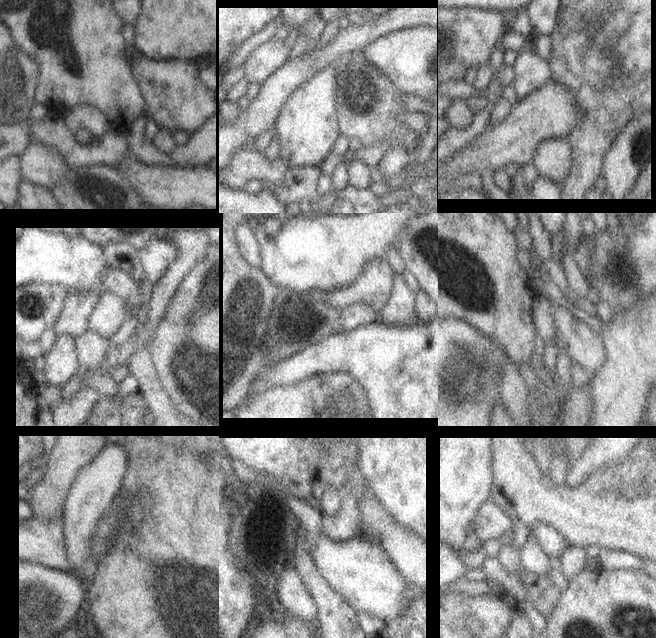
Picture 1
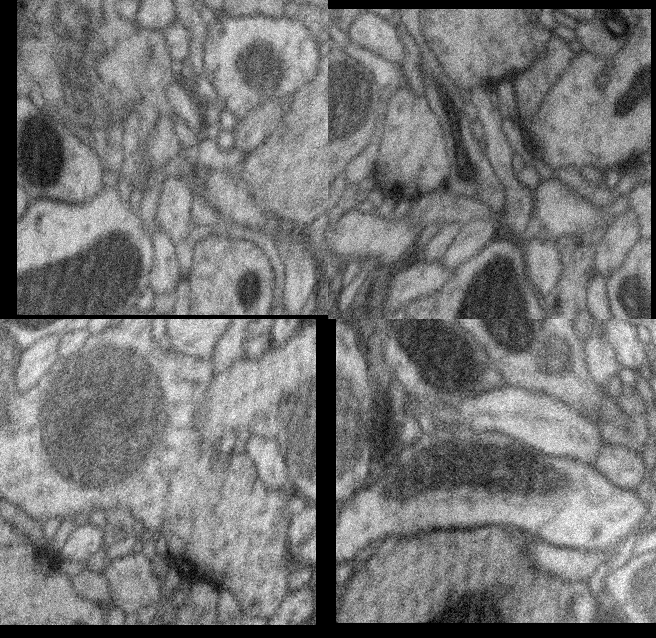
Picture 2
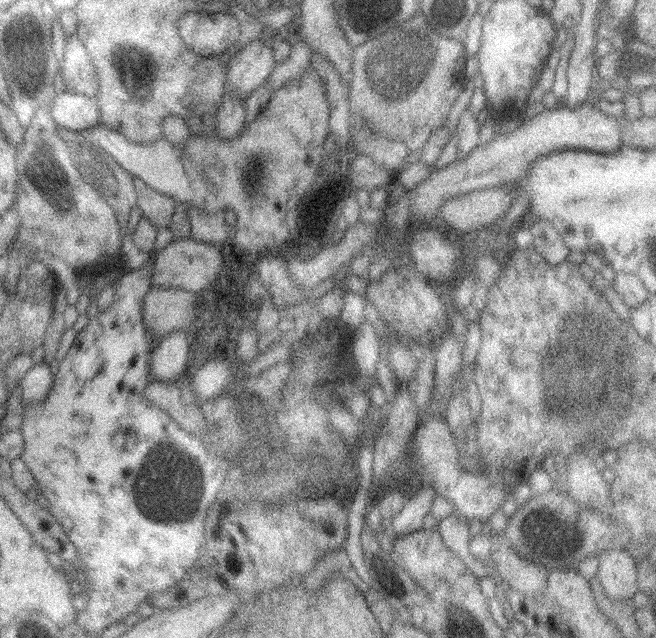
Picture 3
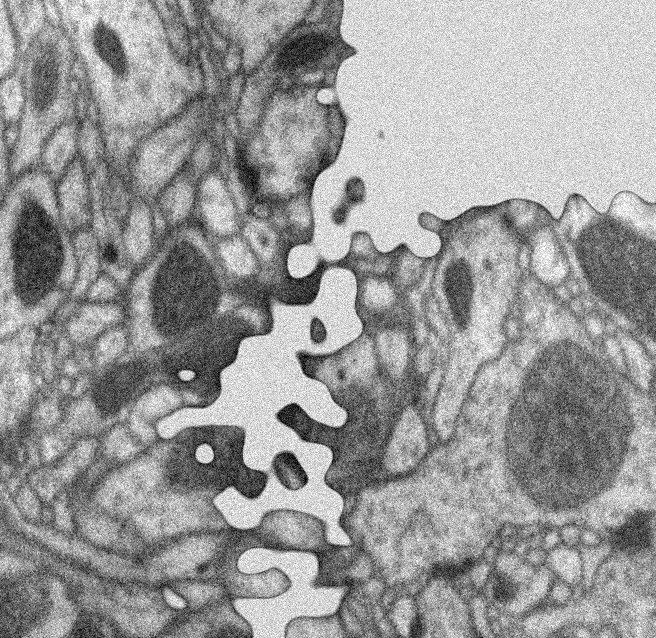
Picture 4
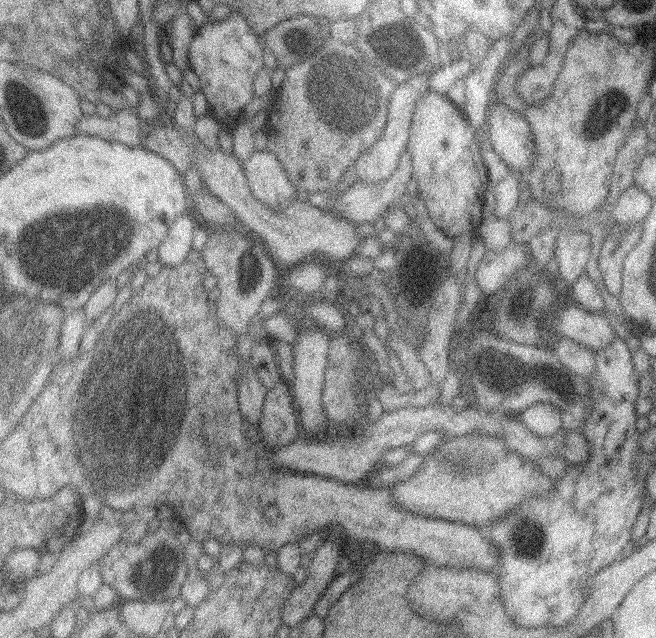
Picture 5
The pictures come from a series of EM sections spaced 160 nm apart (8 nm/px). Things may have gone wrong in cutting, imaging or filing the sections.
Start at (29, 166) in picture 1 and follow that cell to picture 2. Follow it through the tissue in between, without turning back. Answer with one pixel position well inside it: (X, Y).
(560, 211)

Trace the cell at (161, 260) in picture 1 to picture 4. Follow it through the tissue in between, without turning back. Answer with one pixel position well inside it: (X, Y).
(137, 234)

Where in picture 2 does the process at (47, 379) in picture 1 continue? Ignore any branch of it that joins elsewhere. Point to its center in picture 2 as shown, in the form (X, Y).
(630, 349)

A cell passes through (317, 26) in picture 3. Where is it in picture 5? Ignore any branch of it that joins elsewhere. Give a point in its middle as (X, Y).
(376, 166)

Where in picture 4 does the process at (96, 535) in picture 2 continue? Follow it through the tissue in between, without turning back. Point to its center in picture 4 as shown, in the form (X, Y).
(564, 561)

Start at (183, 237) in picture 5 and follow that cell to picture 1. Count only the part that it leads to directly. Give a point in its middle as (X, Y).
(546, 194)

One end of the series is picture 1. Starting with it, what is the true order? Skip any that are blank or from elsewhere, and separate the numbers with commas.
1, 2, 4, 5, 3

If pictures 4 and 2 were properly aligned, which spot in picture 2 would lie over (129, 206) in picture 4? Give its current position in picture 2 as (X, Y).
(561, 240)

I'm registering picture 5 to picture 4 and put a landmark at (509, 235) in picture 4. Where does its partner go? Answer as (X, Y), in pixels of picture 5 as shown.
(204, 219)

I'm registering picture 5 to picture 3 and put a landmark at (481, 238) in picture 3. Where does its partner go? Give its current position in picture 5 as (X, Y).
(240, 254)

